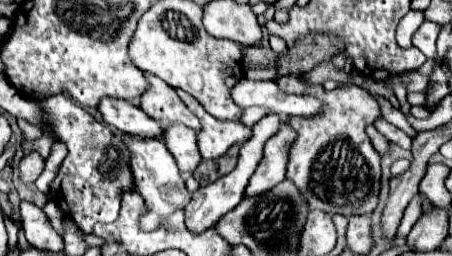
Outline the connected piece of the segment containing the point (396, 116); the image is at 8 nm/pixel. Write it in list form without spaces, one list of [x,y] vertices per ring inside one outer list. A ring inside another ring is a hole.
[[[375,96],[375,98],[381,106],[382,116],[386,121],[394,124],[396,127],[400,128],[400,130],[404,130],[410,138],[416,138],[418,132],[412,128],[401,110],[394,108],[390,102],[382,97]]]

